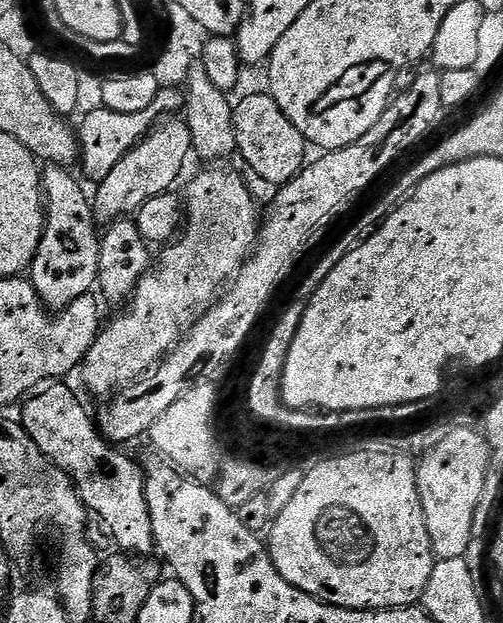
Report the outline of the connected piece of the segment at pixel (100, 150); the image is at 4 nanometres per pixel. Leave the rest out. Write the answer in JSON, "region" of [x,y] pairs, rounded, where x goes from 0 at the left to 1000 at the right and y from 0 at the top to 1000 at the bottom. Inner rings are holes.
{"region":[[[318,140],[312,157],[288,177],[280,177],[272,183],[241,183],[233,177],[217,177],[203,170],[191,170],[181,181],[165,193],[165,201],[153,205],[153,238],[161,246],[165,242],[165,276],[183,292],[207,289],[217,279],[217,273],[225,273],[225,266],[233,266],[233,260],[241,260],[241,254],[249,254],[249,247],[260,242],[286,218],[302,210],[300,186],[324,186],[348,183],[360,173],[360,148],[348,141]]]}

